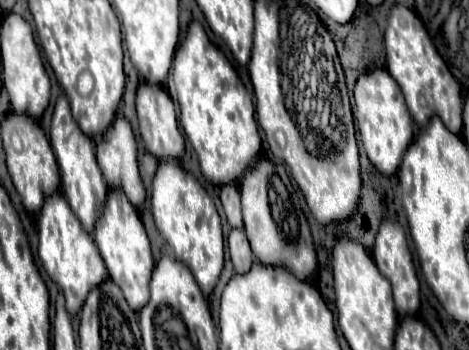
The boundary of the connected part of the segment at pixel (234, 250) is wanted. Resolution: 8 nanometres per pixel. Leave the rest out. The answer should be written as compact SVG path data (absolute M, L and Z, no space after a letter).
M233 229L229 233L229 253L233 261L233 271L235 273L247 273L253 265L253 253L249 249L249 241L245 237L243 229Z

